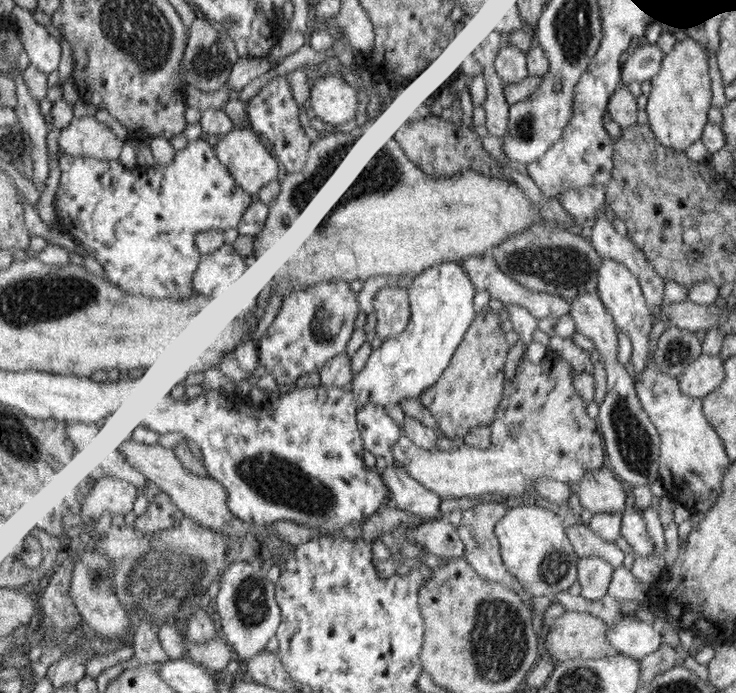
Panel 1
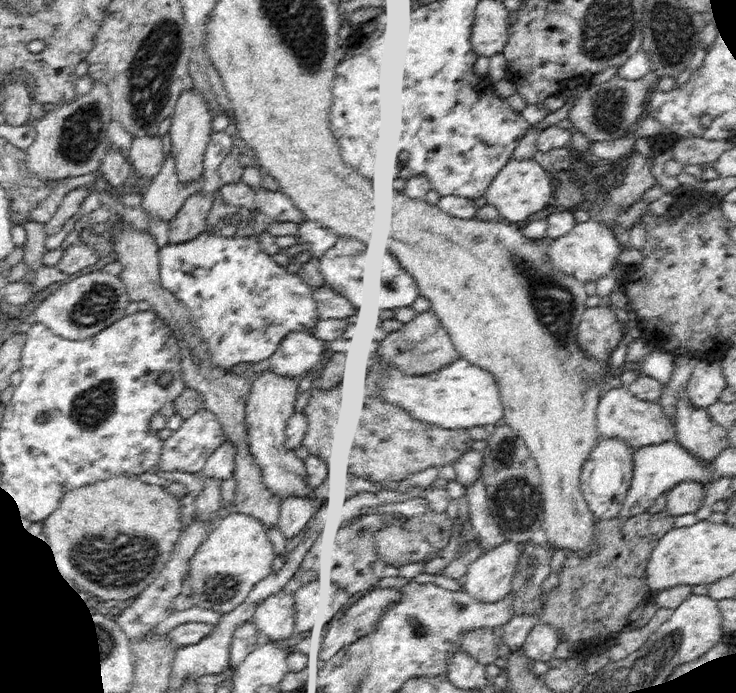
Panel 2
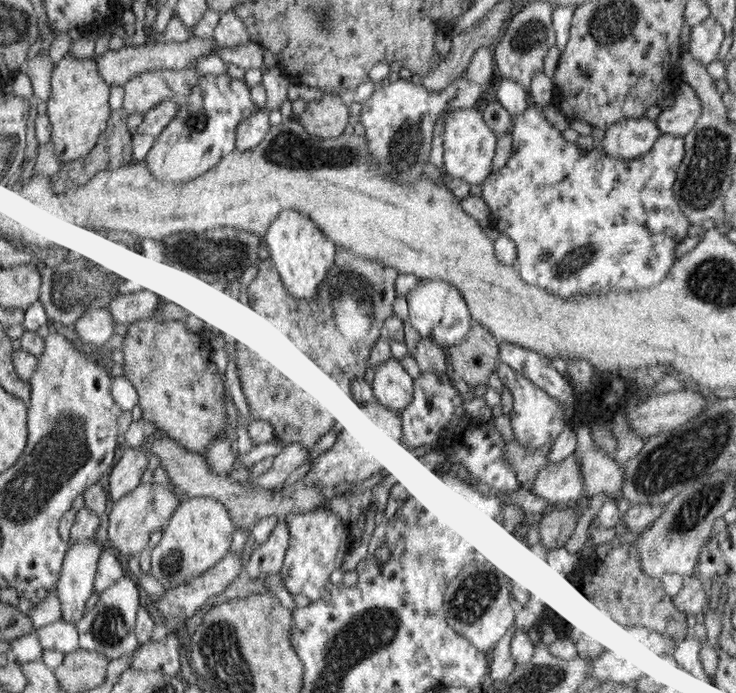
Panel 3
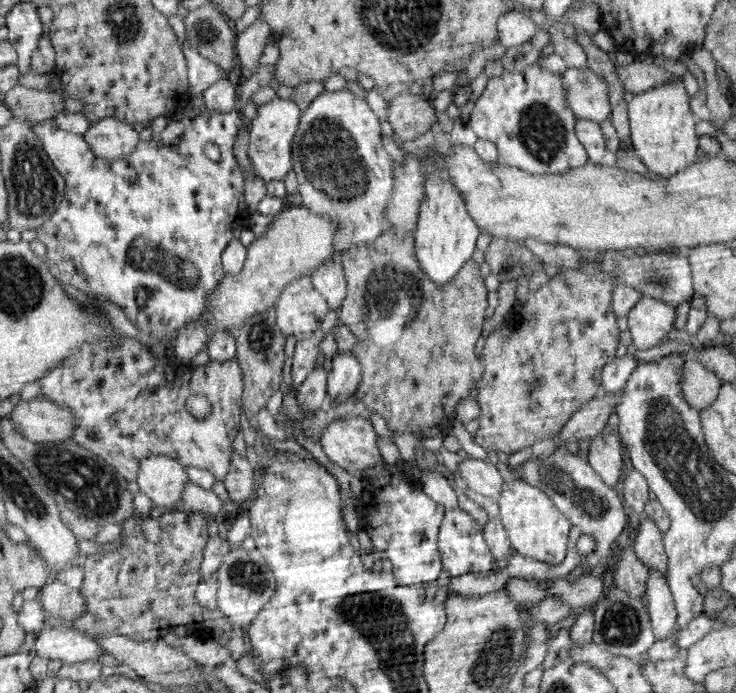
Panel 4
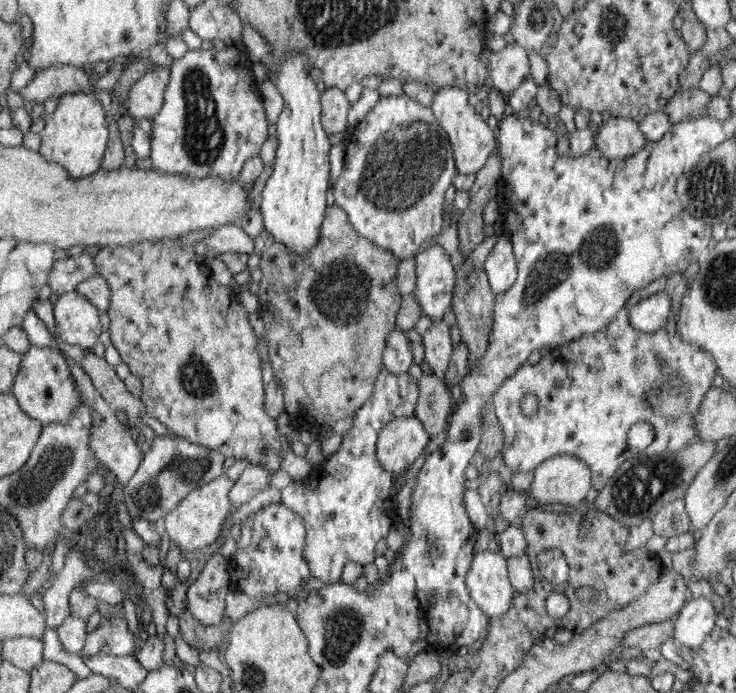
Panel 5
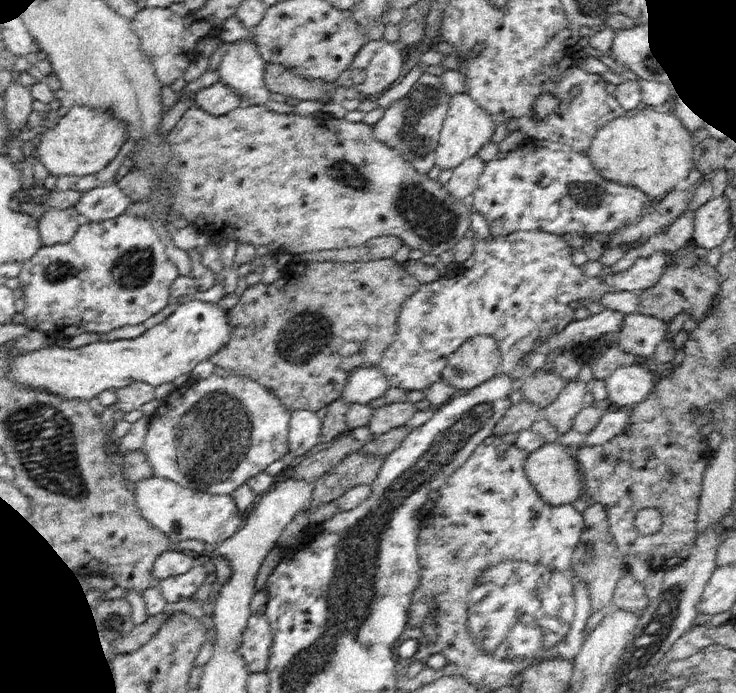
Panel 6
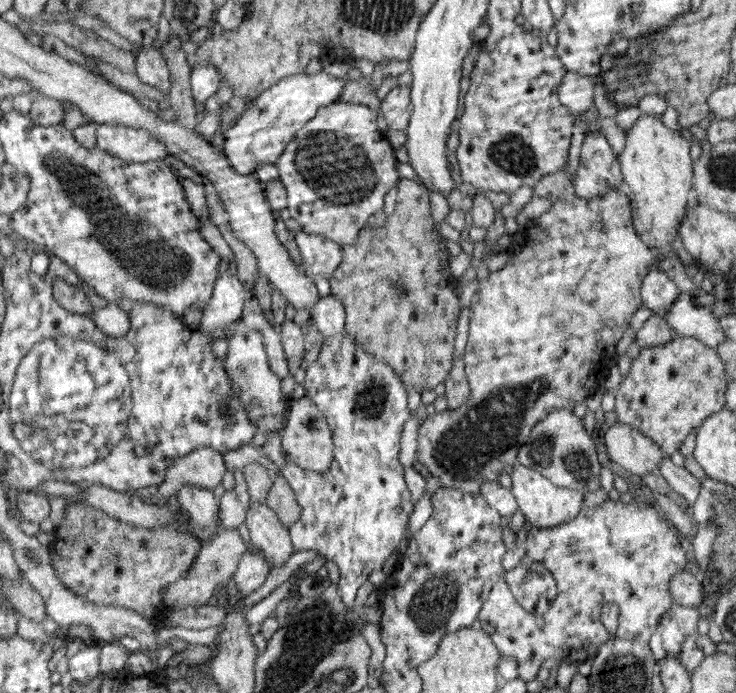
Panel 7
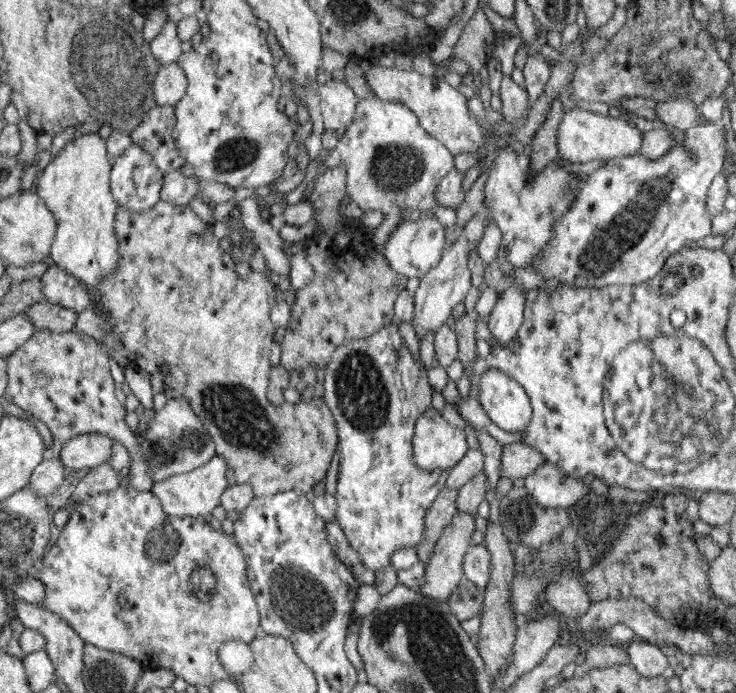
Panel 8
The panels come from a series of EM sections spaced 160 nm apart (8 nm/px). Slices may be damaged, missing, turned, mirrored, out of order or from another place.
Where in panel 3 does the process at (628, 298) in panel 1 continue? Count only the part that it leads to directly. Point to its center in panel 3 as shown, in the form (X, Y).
(96, 327)

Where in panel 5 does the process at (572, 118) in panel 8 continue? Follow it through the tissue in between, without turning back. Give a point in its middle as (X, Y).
(620, 137)

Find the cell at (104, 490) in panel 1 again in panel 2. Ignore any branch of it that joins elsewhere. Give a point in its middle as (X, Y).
(146, 155)

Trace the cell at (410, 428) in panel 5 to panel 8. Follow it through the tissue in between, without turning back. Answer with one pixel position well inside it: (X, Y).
(437, 445)

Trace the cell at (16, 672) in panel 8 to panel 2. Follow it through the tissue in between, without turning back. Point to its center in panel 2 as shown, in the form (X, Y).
(153, 653)

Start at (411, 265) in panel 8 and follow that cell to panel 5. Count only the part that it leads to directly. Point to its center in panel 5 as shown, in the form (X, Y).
(435, 272)

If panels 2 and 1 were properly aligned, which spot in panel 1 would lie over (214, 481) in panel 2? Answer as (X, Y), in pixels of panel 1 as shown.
(458, 532)

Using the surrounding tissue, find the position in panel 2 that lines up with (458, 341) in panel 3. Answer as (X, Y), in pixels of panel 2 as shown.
(332, 263)

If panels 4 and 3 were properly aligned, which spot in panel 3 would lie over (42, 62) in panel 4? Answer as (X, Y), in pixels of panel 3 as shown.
(694, 60)

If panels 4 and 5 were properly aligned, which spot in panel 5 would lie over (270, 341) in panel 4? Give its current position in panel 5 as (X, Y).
(465, 341)

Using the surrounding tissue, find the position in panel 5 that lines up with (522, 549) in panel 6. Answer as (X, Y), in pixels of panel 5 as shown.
(609, 425)

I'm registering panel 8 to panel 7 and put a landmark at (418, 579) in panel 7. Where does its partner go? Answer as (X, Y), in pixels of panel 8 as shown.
(317, 579)

